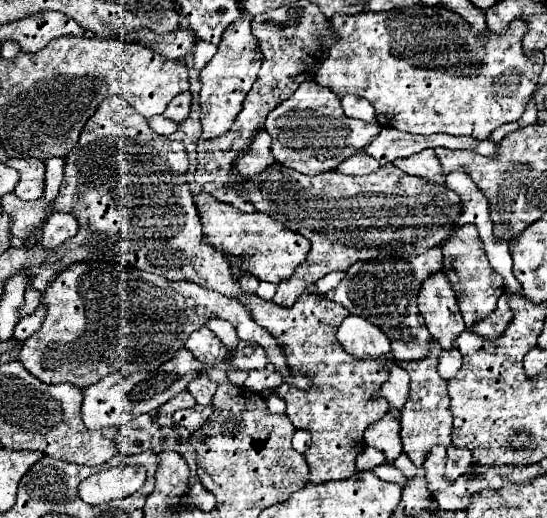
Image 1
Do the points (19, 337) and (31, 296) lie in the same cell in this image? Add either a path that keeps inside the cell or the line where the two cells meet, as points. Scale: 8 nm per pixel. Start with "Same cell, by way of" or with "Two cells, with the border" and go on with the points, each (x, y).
Two cells, with the border (19, 320), (24, 319), (24, 317), (27, 317), (28, 315), (31, 315), (41, 304)

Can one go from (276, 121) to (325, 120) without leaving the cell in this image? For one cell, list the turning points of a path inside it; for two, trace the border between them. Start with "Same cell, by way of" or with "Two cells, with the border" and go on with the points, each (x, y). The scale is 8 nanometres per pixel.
Same cell, by way of (301, 121)

